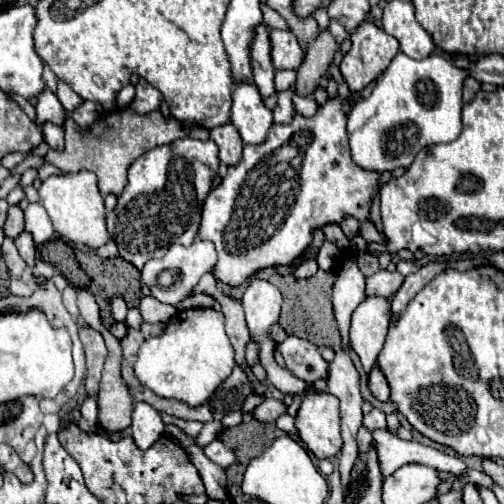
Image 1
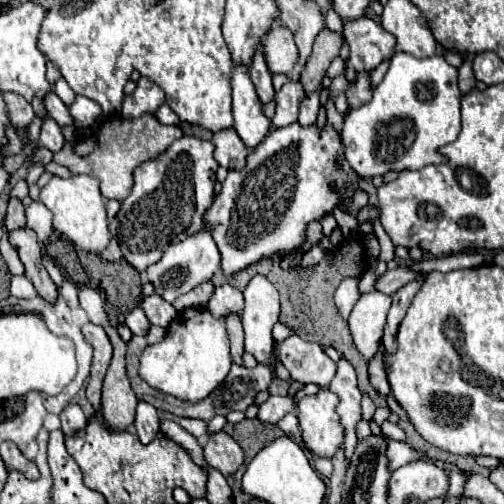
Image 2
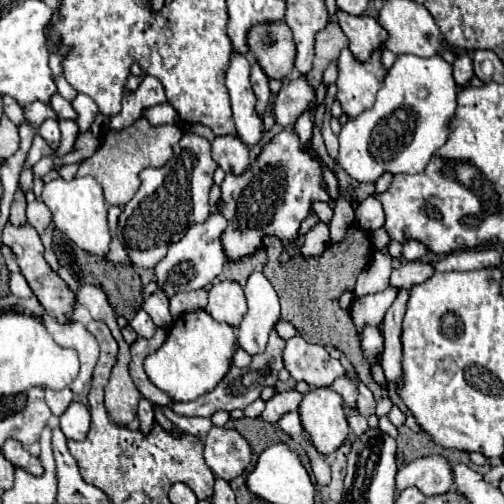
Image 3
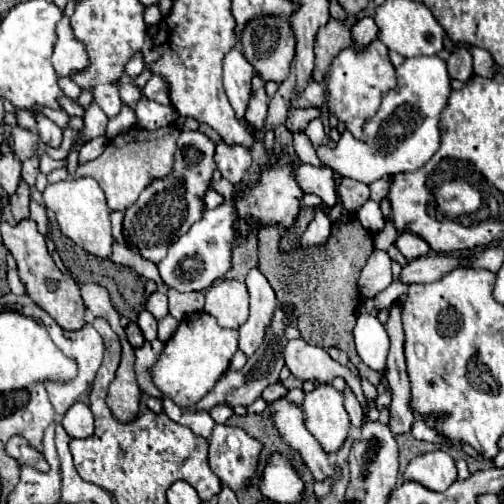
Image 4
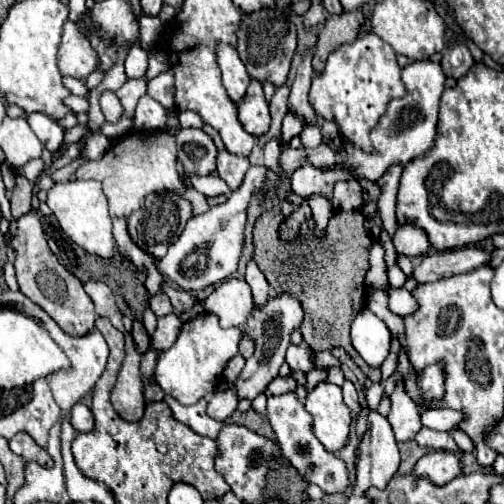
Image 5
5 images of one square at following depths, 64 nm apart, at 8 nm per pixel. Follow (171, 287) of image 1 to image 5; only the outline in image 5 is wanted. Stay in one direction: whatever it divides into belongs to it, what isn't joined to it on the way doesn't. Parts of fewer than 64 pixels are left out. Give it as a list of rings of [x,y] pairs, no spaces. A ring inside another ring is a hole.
[[[250,166],[242,186],[234,190],[224,204],[218,204],[208,212],[190,218],[180,238],[168,248],[168,254],[158,262],[160,274],[168,282],[188,292],[200,292],[228,278],[238,266],[248,202],[252,194],[264,186],[264,182],[266,182],[266,166]]]

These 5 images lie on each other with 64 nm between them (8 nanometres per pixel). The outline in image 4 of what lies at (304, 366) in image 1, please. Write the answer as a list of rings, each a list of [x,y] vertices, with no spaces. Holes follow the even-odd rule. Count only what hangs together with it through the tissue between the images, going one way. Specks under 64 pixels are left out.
[[[296,338],[296,340],[288,340],[284,358],[286,358],[286,368],[300,380],[310,380],[314,384],[328,384],[338,376],[344,378],[362,407],[366,407],[361,379],[354,372],[350,372],[348,366],[342,366],[340,362],[332,360],[324,348],[312,346],[302,338]]]

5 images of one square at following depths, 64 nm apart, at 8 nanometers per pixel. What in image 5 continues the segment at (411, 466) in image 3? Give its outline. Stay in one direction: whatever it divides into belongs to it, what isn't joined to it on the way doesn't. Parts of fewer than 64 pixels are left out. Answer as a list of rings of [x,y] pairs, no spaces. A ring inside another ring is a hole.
[[[434,450],[424,454],[412,470],[414,476],[428,476],[432,484],[448,484],[448,480],[454,480],[462,474],[460,460],[456,454],[446,450]]]

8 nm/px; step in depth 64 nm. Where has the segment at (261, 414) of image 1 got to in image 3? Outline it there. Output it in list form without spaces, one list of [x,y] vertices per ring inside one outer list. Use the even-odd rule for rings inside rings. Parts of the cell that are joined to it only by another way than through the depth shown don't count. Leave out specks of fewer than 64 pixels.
[[[290,390],[290,392],[282,392],[282,394],[274,394],[268,402],[266,402],[266,408],[262,412],[262,420],[268,420],[270,424],[276,424],[286,412],[292,412],[298,408],[302,400],[302,394],[296,392],[296,390]]]

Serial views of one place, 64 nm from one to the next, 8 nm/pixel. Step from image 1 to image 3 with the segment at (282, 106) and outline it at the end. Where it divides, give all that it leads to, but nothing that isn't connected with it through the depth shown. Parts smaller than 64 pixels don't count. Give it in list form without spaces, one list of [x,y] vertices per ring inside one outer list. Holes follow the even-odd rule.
[[[304,78],[290,80],[282,86],[282,90],[274,96],[274,110],[276,110],[276,124],[280,126],[294,126],[298,116],[310,106],[316,98],[314,88],[308,86]]]

